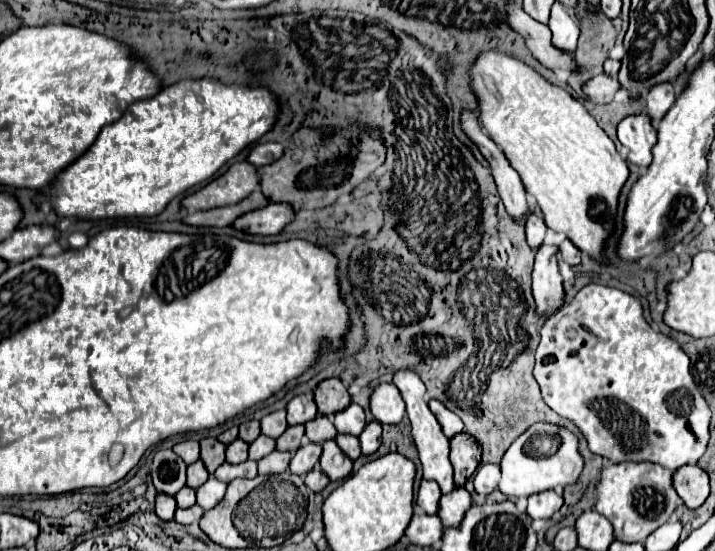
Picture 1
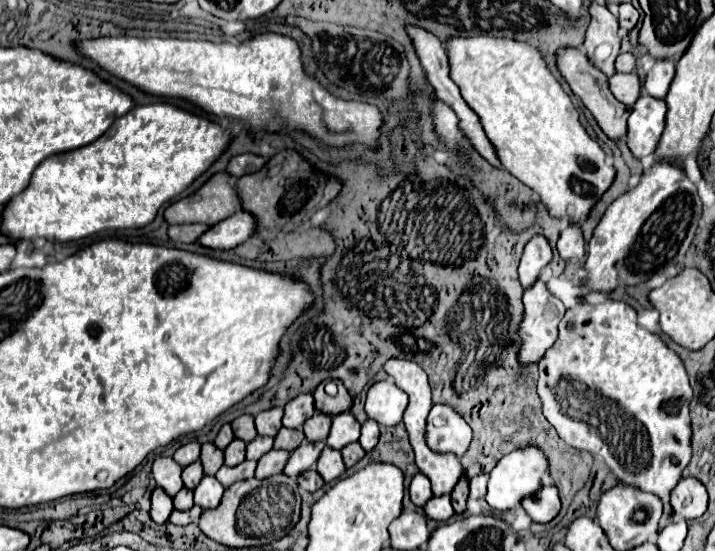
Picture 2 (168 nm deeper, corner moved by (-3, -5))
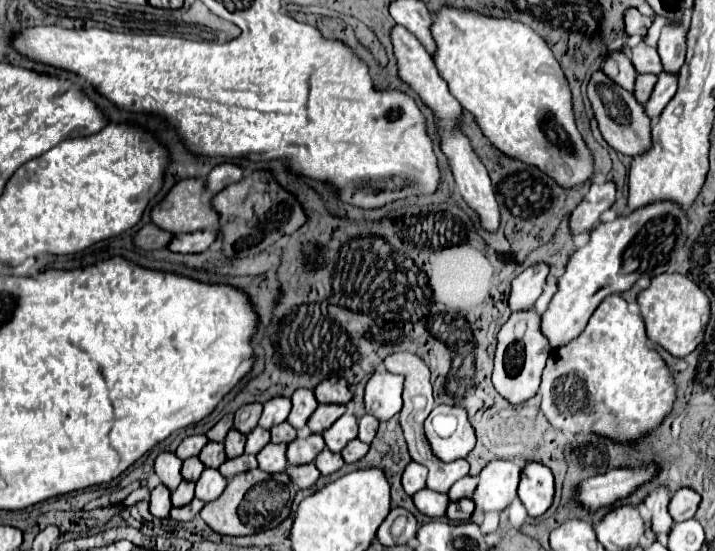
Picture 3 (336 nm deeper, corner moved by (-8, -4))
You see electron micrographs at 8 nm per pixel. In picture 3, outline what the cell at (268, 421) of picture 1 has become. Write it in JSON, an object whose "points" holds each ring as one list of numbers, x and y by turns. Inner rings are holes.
{"points":[[283,396,271,398,263,404,263,414,259,418,259,426,269,430,271,426,285,422,289,412,291,412,291,400,289,398,283,398]]}

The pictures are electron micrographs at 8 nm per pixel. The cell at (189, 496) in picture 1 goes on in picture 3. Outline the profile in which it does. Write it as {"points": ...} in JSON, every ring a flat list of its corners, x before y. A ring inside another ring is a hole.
{"points":[[183,480,183,482,177,486,177,490,171,492,171,502,173,502,173,506,185,506,185,504,189,504,189,502,193,500,193,488,195,488,195,482]]}

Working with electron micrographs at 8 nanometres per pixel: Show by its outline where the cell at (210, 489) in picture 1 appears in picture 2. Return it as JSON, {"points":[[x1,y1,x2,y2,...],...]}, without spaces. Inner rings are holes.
{"points":[[204,477,200,485,194,489,194,503,200,505,204,511,214,509,220,505,220,499,224,495,224,487,216,477]]}

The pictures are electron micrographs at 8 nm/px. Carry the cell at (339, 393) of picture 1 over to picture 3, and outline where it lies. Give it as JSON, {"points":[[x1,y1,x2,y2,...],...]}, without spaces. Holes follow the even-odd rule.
{"points":[[327,378,315,388,315,398,321,404,347,404,351,400,351,392,343,378]]}

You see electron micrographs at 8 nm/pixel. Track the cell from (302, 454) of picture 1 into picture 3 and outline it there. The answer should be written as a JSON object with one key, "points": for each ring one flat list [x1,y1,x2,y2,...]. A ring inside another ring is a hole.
{"points":[[313,435,311,442,308,438,297,437,287,447,287,460,291,465,307,464,313,462,319,452,324,448,325,442,321,435]]}

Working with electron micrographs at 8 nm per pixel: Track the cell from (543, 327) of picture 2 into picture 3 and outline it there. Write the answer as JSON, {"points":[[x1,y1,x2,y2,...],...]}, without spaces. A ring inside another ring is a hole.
{"points":[[533,310,511,314,509,320,501,326,497,334,497,350,495,350,495,368,493,368,493,386,495,390,509,402,509,404,523,404,533,398,539,390,541,372,545,362,551,354,541,330,539,330,541,316]]}

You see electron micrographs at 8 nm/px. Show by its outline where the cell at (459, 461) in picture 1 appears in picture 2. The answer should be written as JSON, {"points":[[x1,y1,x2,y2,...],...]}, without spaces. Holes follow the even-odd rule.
{"points":[[462,475,462,479,456,483,452,491,452,505,456,507,456,513,462,513,466,509,466,499,468,499,468,479]]}

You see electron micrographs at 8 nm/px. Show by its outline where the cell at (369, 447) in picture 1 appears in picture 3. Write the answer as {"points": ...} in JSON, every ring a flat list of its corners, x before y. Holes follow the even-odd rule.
{"points":[[363,416,363,418,359,418,359,434,357,434,357,438,361,440,361,442,371,442,373,440,373,434,377,432,377,426,379,426,379,422,377,422,377,418,373,418,373,416]]}

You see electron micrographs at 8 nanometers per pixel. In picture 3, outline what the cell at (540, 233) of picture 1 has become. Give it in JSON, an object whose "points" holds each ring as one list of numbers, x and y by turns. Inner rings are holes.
{"points":[[535,264,523,270,511,284,511,294,509,294,509,308,511,312,521,312,521,310,531,310,535,300,541,296,545,278,549,274,547,264]]}

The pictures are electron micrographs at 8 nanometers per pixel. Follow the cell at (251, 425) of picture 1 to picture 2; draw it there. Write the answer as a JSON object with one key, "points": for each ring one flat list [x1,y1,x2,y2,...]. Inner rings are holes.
{"points":[[242,415,242,417,234,419,232,421,232,429,234,429,234,435,238,439,242,439,244,443,254,441,256,435,258,435,256,433,256,427,254,427,254,417,250,417,250,415]]}

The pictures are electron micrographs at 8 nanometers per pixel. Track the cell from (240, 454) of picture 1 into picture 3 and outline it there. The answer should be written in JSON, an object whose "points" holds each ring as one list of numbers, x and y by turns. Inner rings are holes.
{"points":[[231,428,229,434,225,436,225,454,227,454,227,458,241,456,243,448,245,448,245,436,239,430]]}

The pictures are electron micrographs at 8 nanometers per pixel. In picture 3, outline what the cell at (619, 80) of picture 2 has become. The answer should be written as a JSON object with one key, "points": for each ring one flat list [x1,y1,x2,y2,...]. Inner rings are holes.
{"points":[[639,74,637,76,637,90,635,90,635,98,639,104,647,104,651,92,653,92,653,86,657,82,657,76,655,74]]}

